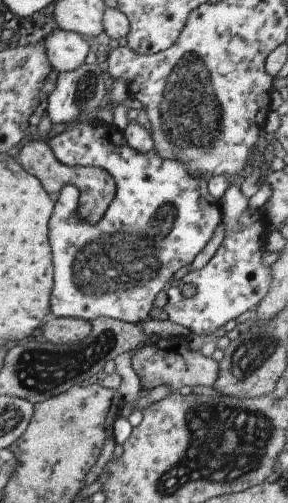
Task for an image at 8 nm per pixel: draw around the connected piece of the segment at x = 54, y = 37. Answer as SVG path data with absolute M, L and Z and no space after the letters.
M53 26L53 31L49 32L43 39L46 56L50 66L57 72L70 72L77 69L84 63L89 51L93 50L93 43L75 32L68 32L59 27Z

